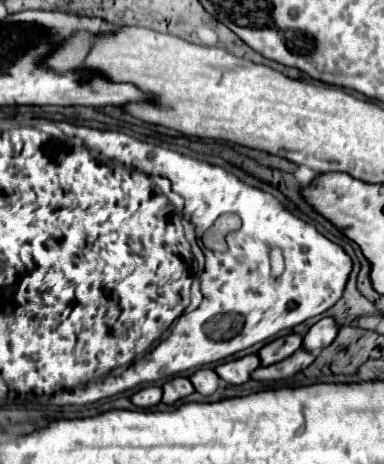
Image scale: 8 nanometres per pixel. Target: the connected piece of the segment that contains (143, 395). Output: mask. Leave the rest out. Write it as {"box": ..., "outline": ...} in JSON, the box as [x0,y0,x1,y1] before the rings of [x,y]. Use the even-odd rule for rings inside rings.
{"box":[131,385,163,409],"outline":[[[149,385],[149,387],[139,389],[139,391],[131,397],[131,401],[133,401],[133,405],[147,409],[147,407],[155,407],[155,405],[161,401],[161,395],[163,395],[161,387],[157,387],[157,385]]]}

